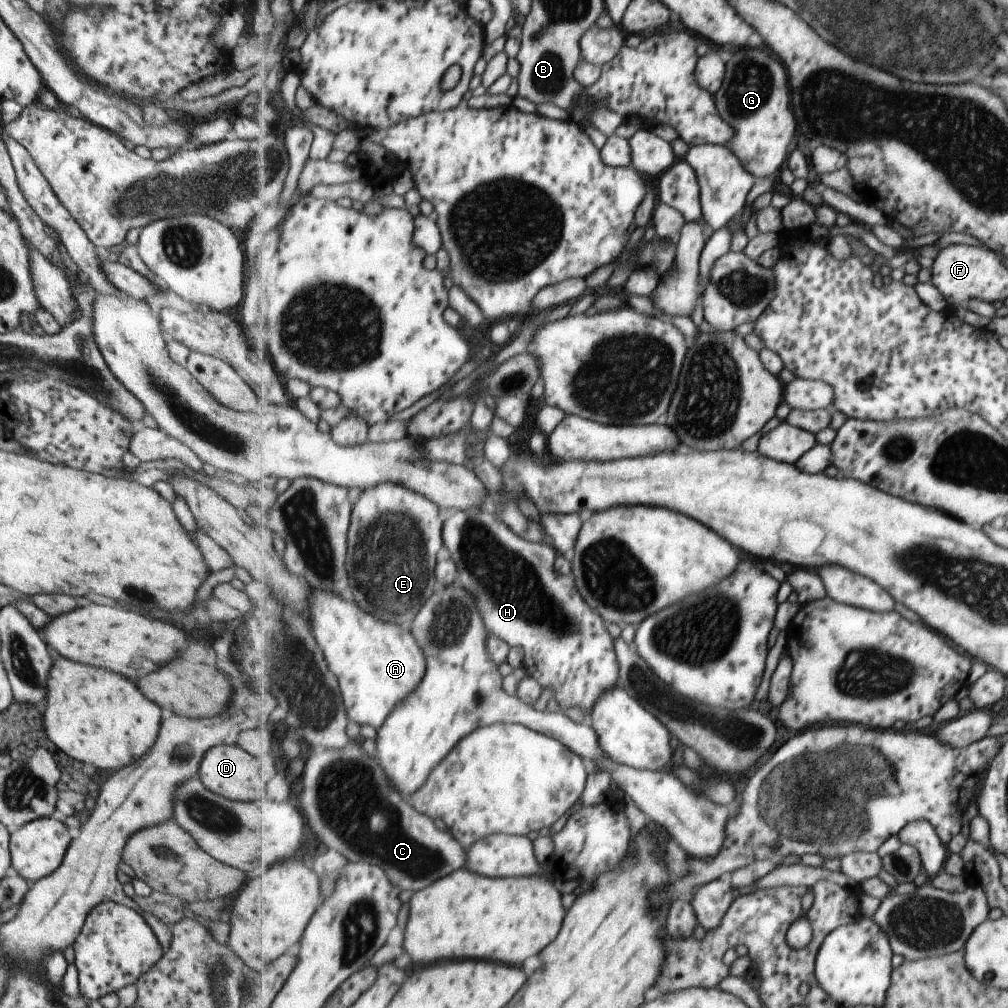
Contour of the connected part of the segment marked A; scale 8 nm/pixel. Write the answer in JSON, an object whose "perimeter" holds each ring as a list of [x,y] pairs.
{"perimeter":[[[312,590],[313,600],[308,606],[308,618],[312,625],[312,633],[319,646],[323,649],[330,671],[338,678],[344,703],[352,722],[360,726],[371,725],[378,729],[384,724],[389,713],[404,701],[413,690],[419,688],[428,670],[428,658],[423,647],[417,642],[415,635],[399,624],[383,622],[370,612],[365,612],[355,600],[347,594],[339,594],[330,590]]]}

